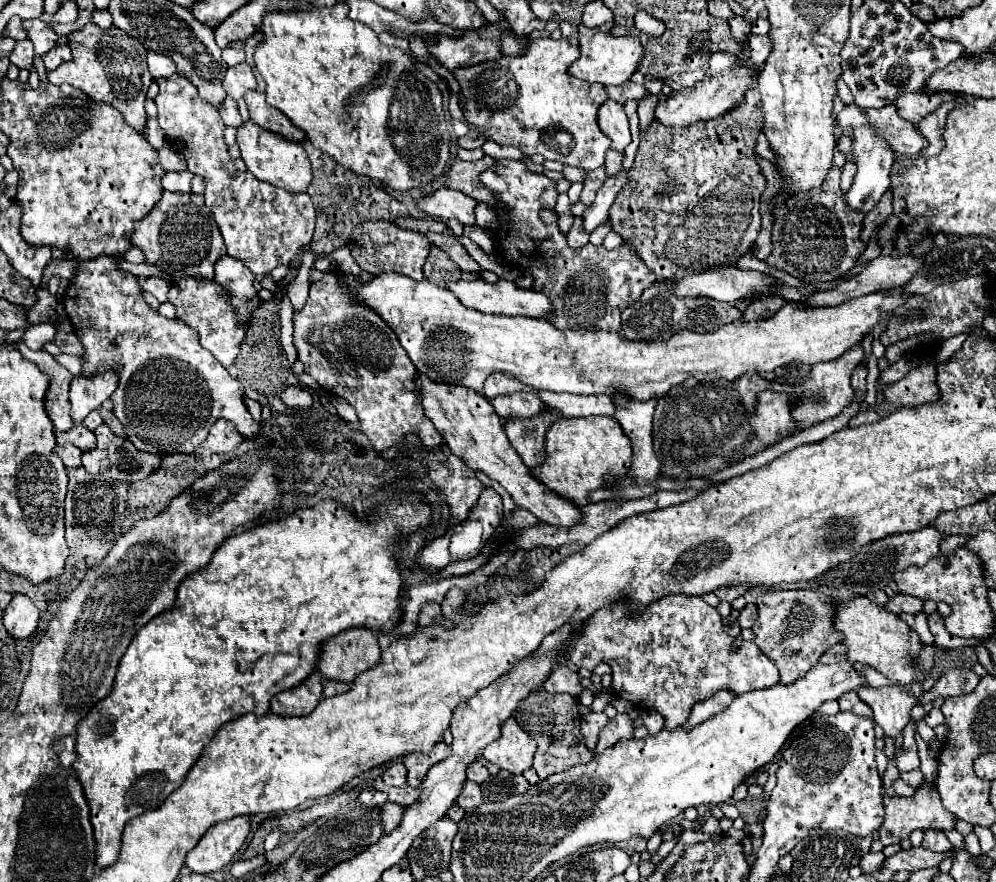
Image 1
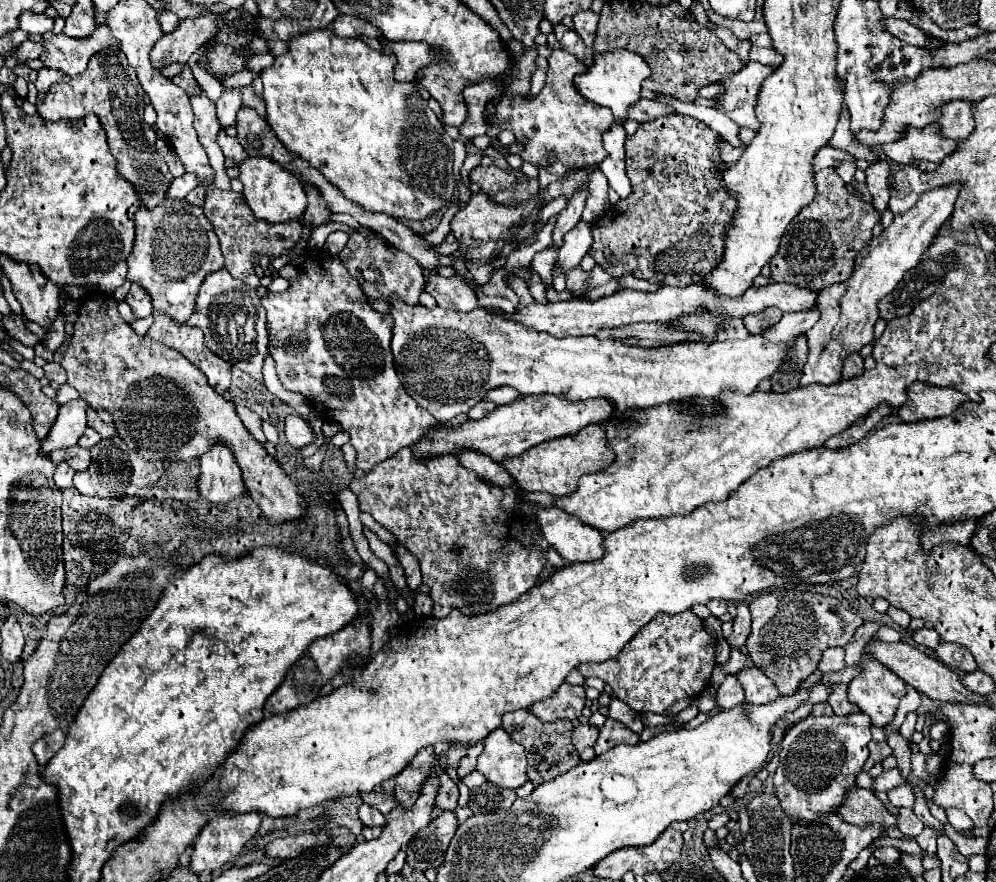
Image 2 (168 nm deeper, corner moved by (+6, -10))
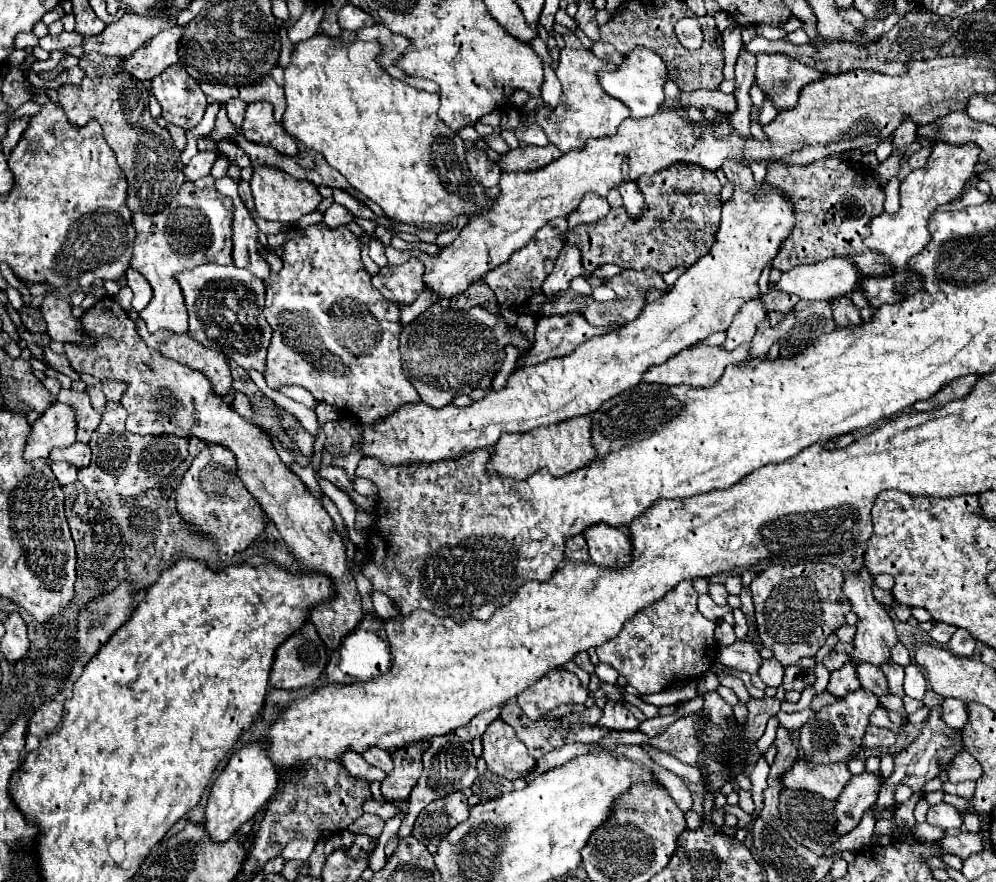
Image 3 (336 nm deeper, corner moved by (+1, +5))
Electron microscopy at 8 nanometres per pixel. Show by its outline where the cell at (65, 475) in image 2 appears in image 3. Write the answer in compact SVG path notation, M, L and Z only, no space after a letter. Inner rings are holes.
M50 463L52 473L56 475L60 485L70 485L76 481L76 473L78 469L72 469L72 465L64 465L64 463Z

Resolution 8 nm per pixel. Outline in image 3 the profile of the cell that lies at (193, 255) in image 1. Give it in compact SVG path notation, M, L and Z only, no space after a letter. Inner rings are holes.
M184 183L172 203L156 217L144 217L134 213L132 227L136 229L132 269L144 275L152 287L152 301L140 313L150 333L188 331L188 313L180 287L174 281L174 273L180 269L192 269L202 263L232 265L232 219L234 205L216 189L198 189L194 183Z

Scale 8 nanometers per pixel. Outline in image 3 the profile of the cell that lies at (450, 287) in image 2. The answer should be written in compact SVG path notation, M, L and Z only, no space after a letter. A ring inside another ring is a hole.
M484 283L472 285L472 289L468 289L468 293L460 293L460 297L454 297L452 305L456 309L462 309L462 311L468 311L470 307L478 305L478 307L486 309L488 313L502 317L502 311L498 307L498 301L496 301L492 289L488 289L488 285L484 285Z

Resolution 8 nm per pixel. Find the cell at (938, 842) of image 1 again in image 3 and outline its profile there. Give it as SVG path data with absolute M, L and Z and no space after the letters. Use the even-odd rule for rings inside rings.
M942 801L928 809L928 823L942 827L946 833L956 833L962 827L962 817L956 807Z

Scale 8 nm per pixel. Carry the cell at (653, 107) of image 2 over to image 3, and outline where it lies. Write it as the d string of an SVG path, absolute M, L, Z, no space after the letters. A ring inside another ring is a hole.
M700 91L700 93L682 93L680 97L682 105L694 105L694 107L714 107L718 111L732 113L736 109L736 99L734 95L726 95L722 91Z

